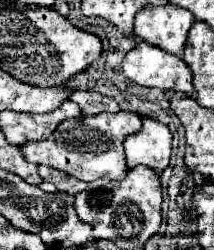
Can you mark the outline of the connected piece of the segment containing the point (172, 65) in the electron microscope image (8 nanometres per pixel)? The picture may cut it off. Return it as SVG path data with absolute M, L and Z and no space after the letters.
M140 40L124 56L122 68L124 76L140 86L184 92L188 96L194 94L192 70L186 66L186 62L180 56L170 54L144 40Z

